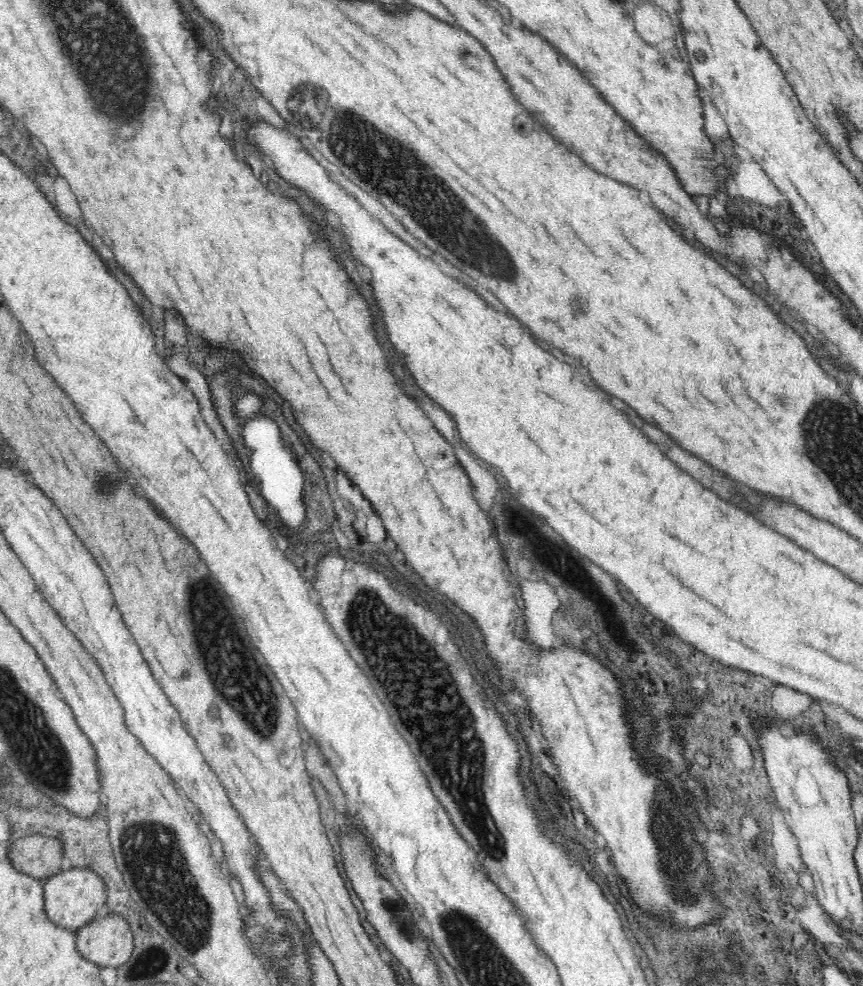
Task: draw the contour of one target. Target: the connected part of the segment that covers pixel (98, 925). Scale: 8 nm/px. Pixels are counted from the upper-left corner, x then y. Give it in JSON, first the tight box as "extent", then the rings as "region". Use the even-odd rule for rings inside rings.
{"extent":[74,912,133,968],"region":[[[104,912],[74,933],[79,954],[97,966],[117,968],[131,957],[133,934],[123,915]]]}

